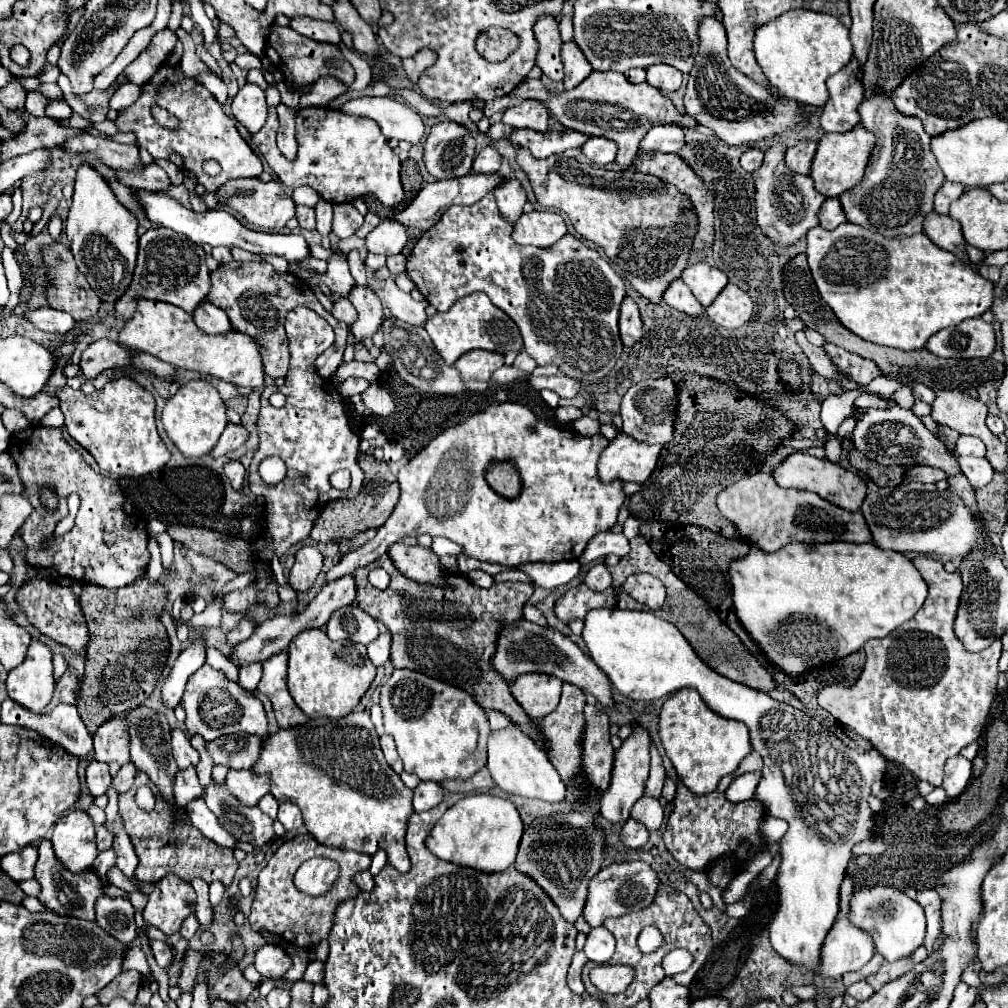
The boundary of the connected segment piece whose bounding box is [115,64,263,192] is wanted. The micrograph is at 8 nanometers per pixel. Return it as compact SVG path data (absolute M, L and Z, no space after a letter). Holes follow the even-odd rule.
M161 64L161 72L155 72L153 78L141 86L141 96L137 98L137 102L119 112L115 126L119 132L133 132L137 136L137 148L145 148L157 160L161 158L169 162L183 162L187 158L193 160L195 166L179 166L179 168L185 172L193 172L197 176L197 182L203 184L207 192L217 192L227 180L253 178L263 172L261 160L241 138L241 134L235 128L235 122L223 112L215 96L211 96L211 92L207 92L207 88L199 84L197 78L185 76L179 66ZM153 106L161 106L173 116L177 116L181 120L179 130L173 132L161 128L151 114ZM205 160L217 160L223 168L221 174L207 176L201 166Z

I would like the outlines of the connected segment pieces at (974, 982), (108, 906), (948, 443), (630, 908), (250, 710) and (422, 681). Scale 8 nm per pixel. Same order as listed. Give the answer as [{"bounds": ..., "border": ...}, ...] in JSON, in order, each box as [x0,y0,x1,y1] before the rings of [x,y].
[{"bounds":[961,958,982,996],"border":[[[977,958],[975,959],[975,962],[971,962],[971,964],[965,969],[965,972],[963,972],[963,976],[961,977],[961,979],[964,983],[975,987],[977,989],[977,995],[979,996],[982,984],[979,980],[978,973],[975,971],[976,962]]]},{"bounds":[95,896,137,944],"border":[[[103,896],[95,904],[95,922],[117,940],[129,944],[137,936],[137,926],[133,920],[133,906],[123,898]]]},{"bounds":[935,426,959,454],"border":[[[939,426],[939,430],[937,430],[935,436],[945,444],[945,448],[947,448],[951,454],[955,454],[955,444],[957,444],[957,438],[959,438],[959,434],[957,434],[955,430]]]},{"bounds":[583,860,661,926],"border":[[[631,860],[631,862],[617,862],[607,868],[603,868],[589,884],[589,894],[583,910],[583,918],[591,926],[601,926],[605,918],[617,918],[623,914],[631,914],[637,910],[647,908],[659,888],[661,880],[657,872],[643,860]]]},{"bounds":[183,666,267,740],"border":[[[201,666],[189,680],[183,694],[183,706],[187,712],[187,732],[197,734],[205,740],[215,740],[233,732],[247,732],[257,736],[267,736],[267,716],[261,700],[239,688],[239,684],[229,682],[221,670],[213,670],[211,666]]]},{"bounds":[381,670,489,782],"border":[[[393,670],[393,674],[381,686],[381,710],[385,732],[393,736],[397,752],[405,764],[405,772],[419,776],[419,780],[439,782],[445,778],[471,778],[485,766],[489,722],[483,708],[479,708],[479,704],[475,704],[475,700],[471,700],[471,696],[467,696],[467,692],[461,688],[439,682],[415,670]]]}]

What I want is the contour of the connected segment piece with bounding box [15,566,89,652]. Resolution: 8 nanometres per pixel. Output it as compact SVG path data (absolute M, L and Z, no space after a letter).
M29 566L27 568L27 580L25 584L17 590L17 604L21 606L21 610L25 612L27 620L47 638L55 640L57 644L63 644L67 648L71 648L73 652L85 652L87 644L89 644L89 628L79 604L79 598L73 594L71 586L63 586L57 582L51 582L43 576L37 574L39 568L37 566Z

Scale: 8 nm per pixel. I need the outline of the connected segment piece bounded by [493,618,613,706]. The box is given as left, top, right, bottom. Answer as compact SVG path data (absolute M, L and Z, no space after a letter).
M525 618L511 622L499 630L497 636L497 652L493 658L493 668L507 678L511 684L521 674L551 674L565 682L575 684L577 688L591 692L603 706L613 706L611 700L611 682L605 676L605 672L587 656L583 650L565 634L559 630L553 630L551 626L537 626Z

